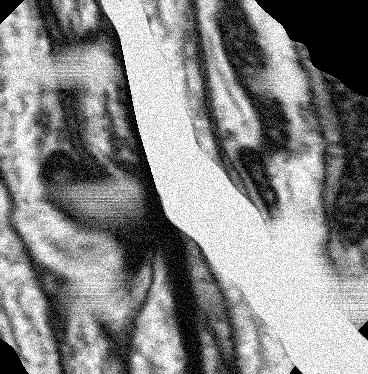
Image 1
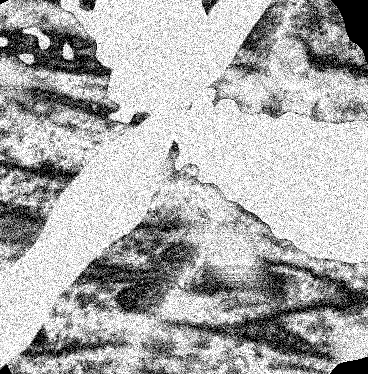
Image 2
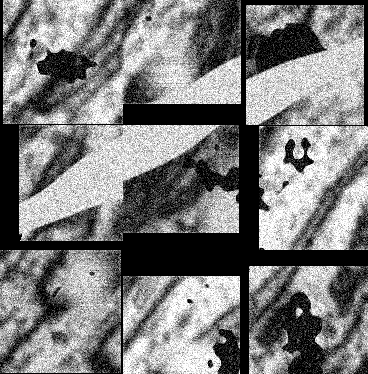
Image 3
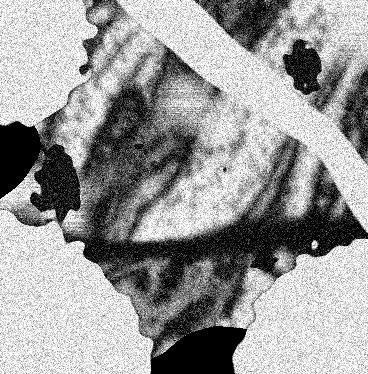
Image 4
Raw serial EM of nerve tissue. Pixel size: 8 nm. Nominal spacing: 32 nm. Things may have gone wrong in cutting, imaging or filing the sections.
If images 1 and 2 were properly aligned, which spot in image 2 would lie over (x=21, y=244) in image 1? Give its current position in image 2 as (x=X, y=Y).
(x=191, y=326)

